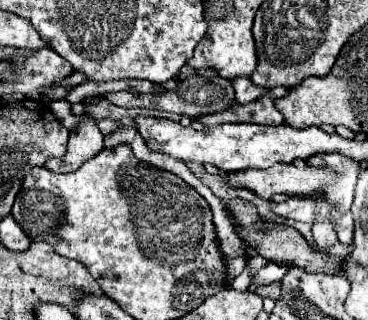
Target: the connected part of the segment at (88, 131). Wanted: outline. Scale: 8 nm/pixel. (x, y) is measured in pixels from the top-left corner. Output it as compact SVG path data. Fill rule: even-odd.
M85 107L85 113L81 115L77 129L69 133L67 153L63 157L47 159L45 167L51 169L53 173L71 173L79 169L87 159L95 157L101 149L103 149L103 133L99 131L95 119Z

